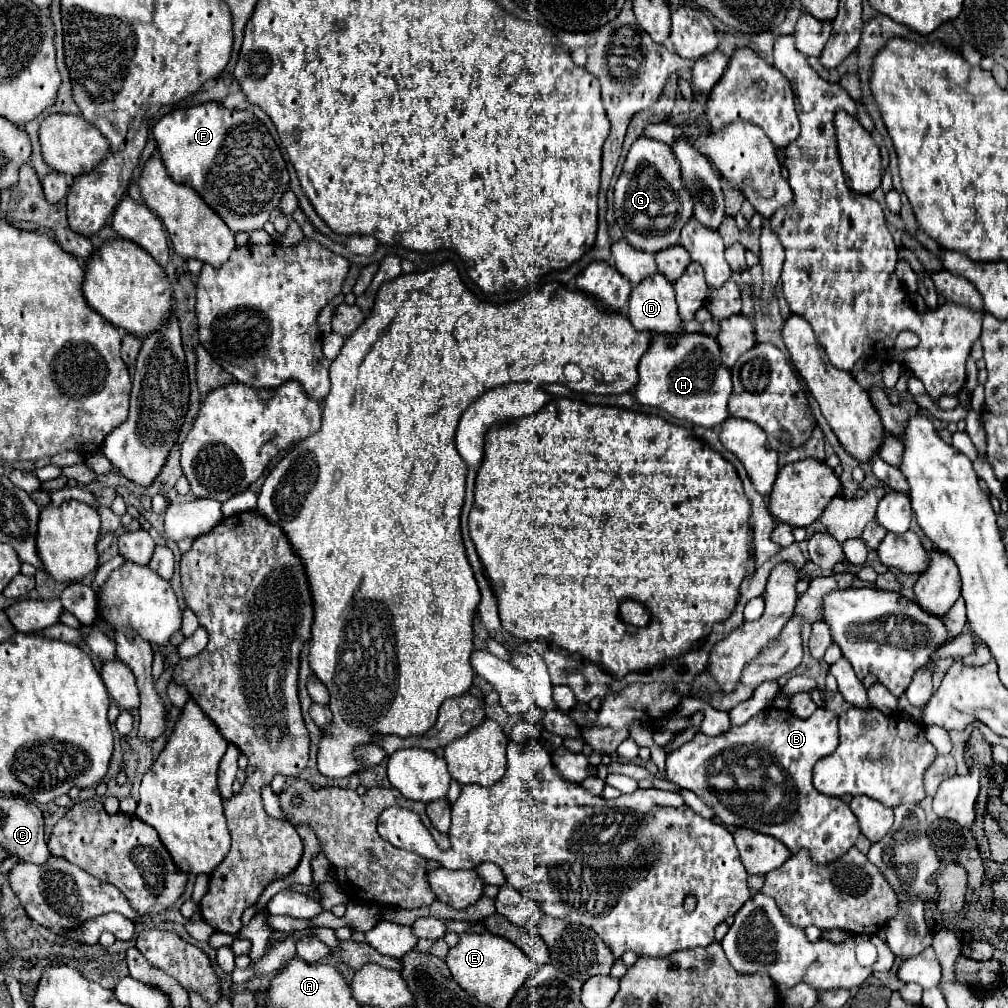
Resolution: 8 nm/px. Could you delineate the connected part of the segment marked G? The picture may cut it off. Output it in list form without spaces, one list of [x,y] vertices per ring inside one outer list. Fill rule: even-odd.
[[[638,137],[626,155],[622,175],[618,177],[618,183],[614,187],[616,223],[624,231],[626,241],[634,249],[646,253],[656,253],[660,249],[676,245],[684,221],[688,221],[694,211],[692,197],[680,179],[680,165],[670,151],[672,149],[666,143]]]

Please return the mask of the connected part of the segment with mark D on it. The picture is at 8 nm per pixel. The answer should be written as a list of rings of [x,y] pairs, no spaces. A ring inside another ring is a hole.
[[[662,273],[644,277],[638,285],[634,285],[628,301],[628,317],[638,331],[668,335],[682,331],[672,283]]]

